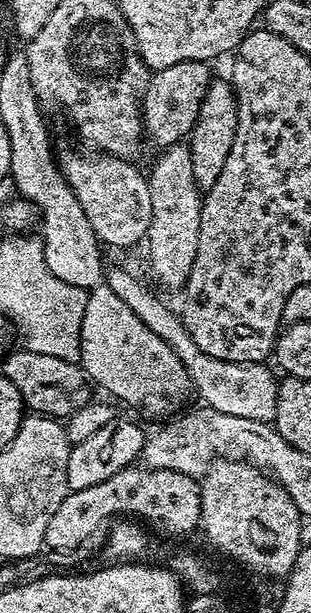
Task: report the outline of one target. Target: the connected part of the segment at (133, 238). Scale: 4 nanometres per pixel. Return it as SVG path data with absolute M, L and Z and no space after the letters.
M67 152L60 155L58 165L73 194L77 194L77 202L81 202L81 210L85 210L85 218L89 218L100 245L108 249L131 248L146 237L153 218L147 176L139 173L132 161L107 153L94 156L94 160L81 160Z

